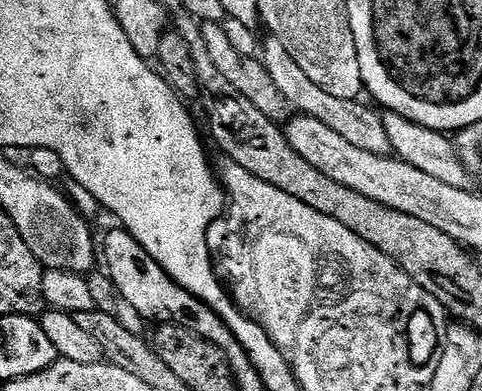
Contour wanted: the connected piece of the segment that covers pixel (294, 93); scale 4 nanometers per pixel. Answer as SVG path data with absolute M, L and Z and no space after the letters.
M271 36L268 39L268 42L266 39L261 46L261 61L269 72L269 76L273 76L273 81L277 84L281 94L285 96L287 105L292 111L321 120L321 124L333 128L333 132L337 132L337 136L349 140L349 144L362 148L365 152L386 155L392 153L389 132L385 132L383 114L374 105L366 106L363 100L354 98L341 100L341 96L333 96L330 92L325 92L325 88L313 84L313 80L309 80L309 76L305 76L301 64L297 64L297 60L293 60L293 56L289 56L289 48L285 48L285 44L280 38Z

